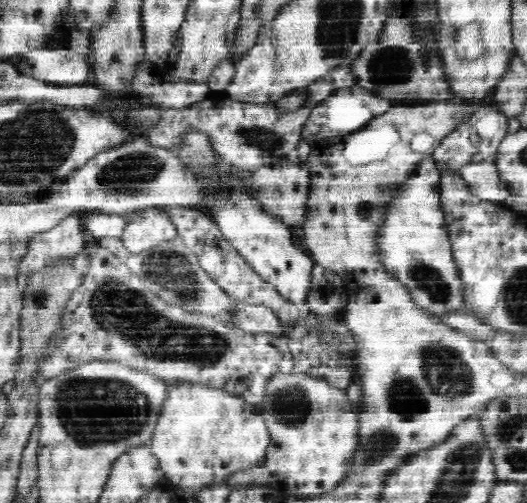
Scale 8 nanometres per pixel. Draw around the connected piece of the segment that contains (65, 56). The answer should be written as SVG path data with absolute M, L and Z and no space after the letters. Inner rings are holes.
M70 47L44 48L26 53L26 75L50 83L90 81L86 55Z

